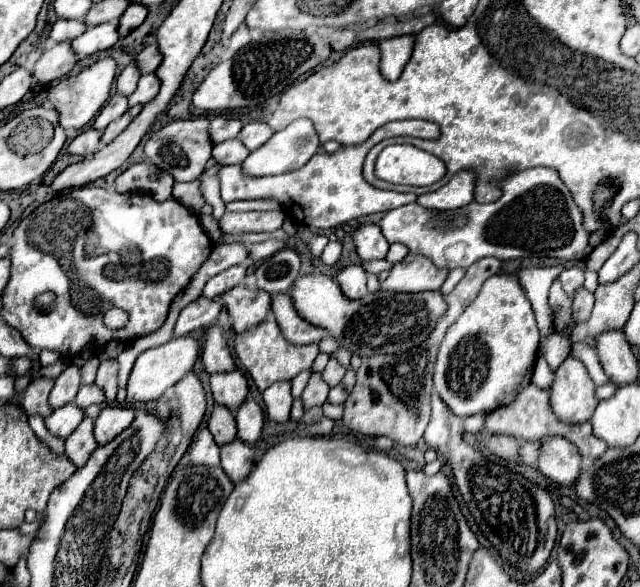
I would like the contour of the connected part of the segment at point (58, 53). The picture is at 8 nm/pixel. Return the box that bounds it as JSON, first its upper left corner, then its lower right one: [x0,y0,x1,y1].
[32,42,78,84]

